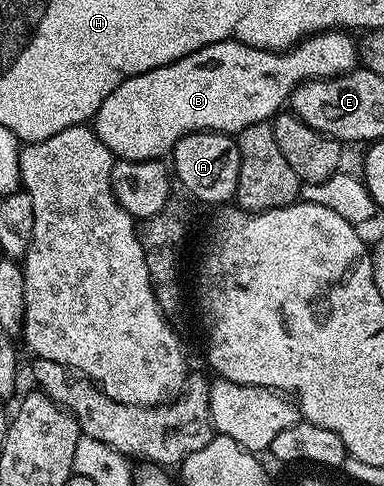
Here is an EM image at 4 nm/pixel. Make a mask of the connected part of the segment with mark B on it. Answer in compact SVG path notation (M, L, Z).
M329 29L326 33L314 33L312 37L307 37L302 43L286 51L254 49L248 45L241 44L240 41L233 40L213 43L209 47L201 47L201 51L197 51L193 55L185 55L165 67L157 67L153 71L145 71L141 75L133 75L129 79L125 79L125 83L121 83L121 87L117 87L117 91L113 91L113 95L109 95L109 99L105 99L105 103L101 103L101 107L95 113L93 118L94 131L101 139L101 143L105 143L105 147L109 147L112 157L120 161L158 161L166 158L187 133L205 133L210 131L212 133L238 135L242 129L249 127L253 123L271 121L275 114L280 112L290 102L291 92L297 86L303 84L304 81L320 81L326 77L339 77L342 73L349 73L356 68L357 62L361 57L361 49L357 41L354 41L351 37L354 36L350 32Z

